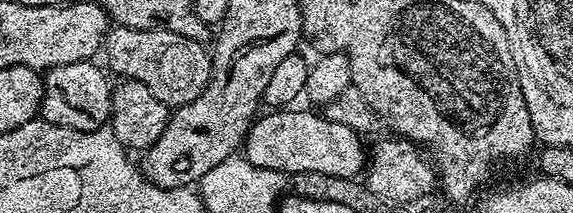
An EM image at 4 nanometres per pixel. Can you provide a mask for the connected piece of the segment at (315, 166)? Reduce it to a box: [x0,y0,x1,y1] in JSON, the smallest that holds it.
[244,109,368,179]

